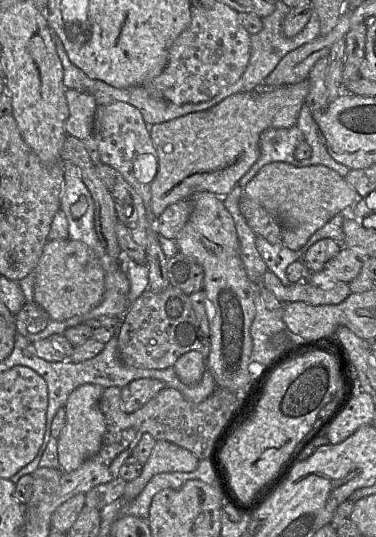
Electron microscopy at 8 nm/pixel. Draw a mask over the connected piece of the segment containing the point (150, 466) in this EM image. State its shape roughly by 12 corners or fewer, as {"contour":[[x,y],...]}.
{"contour":[[156,441],[140,476],[123,499],[135,499],[160,473],[192,472],[200,460],[189,450]]}

